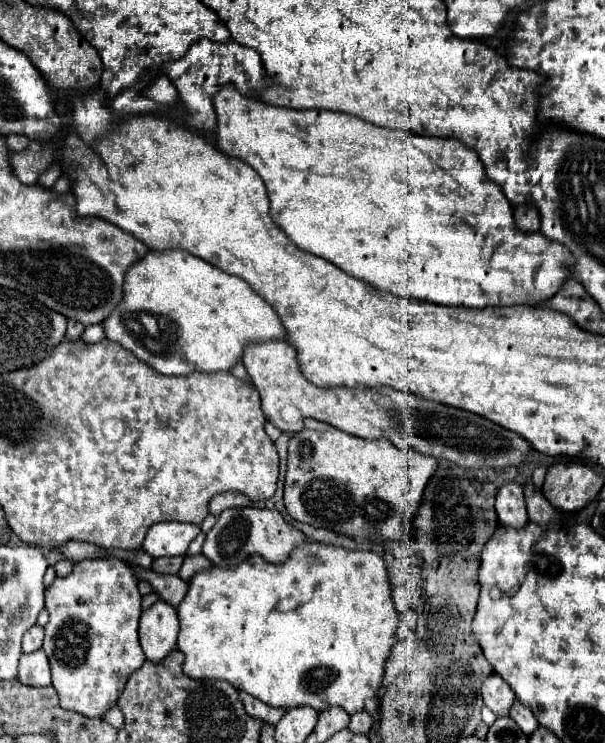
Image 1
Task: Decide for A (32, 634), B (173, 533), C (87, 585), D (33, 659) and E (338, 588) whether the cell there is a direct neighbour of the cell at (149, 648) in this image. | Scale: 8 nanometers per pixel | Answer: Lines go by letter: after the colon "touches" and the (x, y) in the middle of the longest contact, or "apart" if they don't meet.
A: apart
B: apart
C: touches (138, 637)
D: apart
E: touches (178, 628)

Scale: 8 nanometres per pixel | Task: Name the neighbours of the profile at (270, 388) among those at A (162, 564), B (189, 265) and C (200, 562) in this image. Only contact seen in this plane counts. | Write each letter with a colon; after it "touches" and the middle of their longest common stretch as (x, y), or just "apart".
A: apart
B: touches (260, 342)
C: apart

